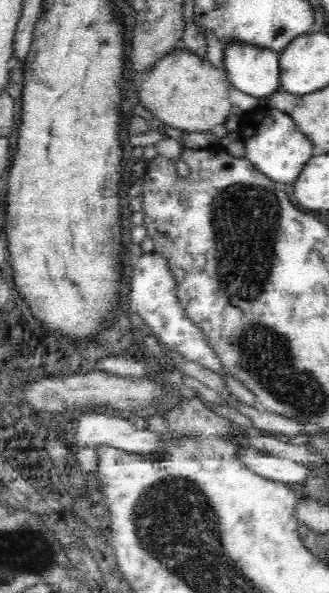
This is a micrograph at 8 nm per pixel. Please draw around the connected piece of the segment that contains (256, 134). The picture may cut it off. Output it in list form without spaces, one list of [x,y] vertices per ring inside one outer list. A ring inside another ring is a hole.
[[[262,105],[241,116],[238,133],[245,145],[245,158],[274,183],[294,183],[312,157],[313,143],[294,123],[291,115]]]

